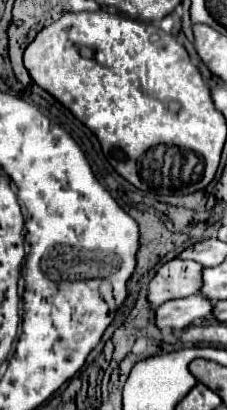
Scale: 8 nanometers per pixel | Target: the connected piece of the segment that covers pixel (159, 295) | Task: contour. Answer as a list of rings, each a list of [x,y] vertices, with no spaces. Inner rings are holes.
[[[172,259],[160,265],[160,271],[156,271],[156,275],[148,283],[148,295],[146,295],[148,303],[160,307],[170,299],[180,299],[198,293],[202,285],[200,271],[202,271],[200,263],[182,259]]]

